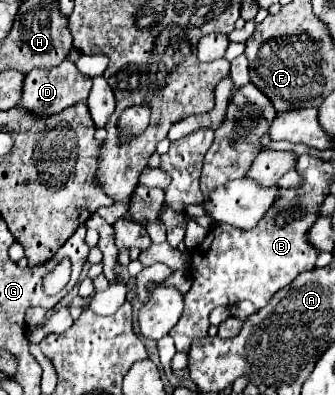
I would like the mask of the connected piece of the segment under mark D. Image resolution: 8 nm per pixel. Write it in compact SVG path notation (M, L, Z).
M63 61L59 67L49 69L49 71L41 71L41 69L33 69L25 75L23 79L23 91L21 91L21 99L19 99L19 107L23 107L25 111L33 113L35 117L49 117L55 115L71 105L77 105L81 101L87 101L89 91L91 91L91 77L81 75L81 71L71 63L71 61Z

